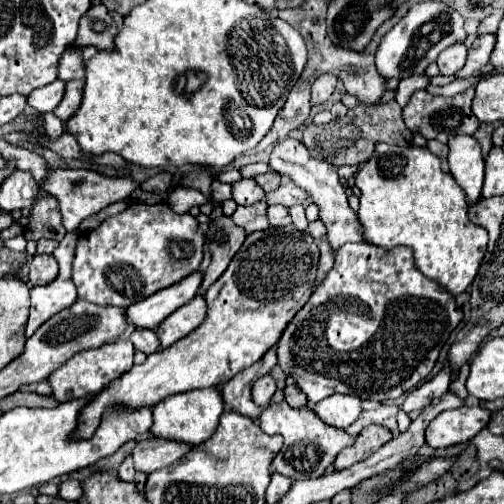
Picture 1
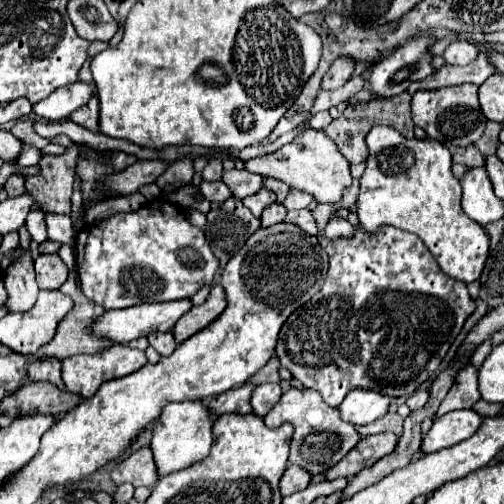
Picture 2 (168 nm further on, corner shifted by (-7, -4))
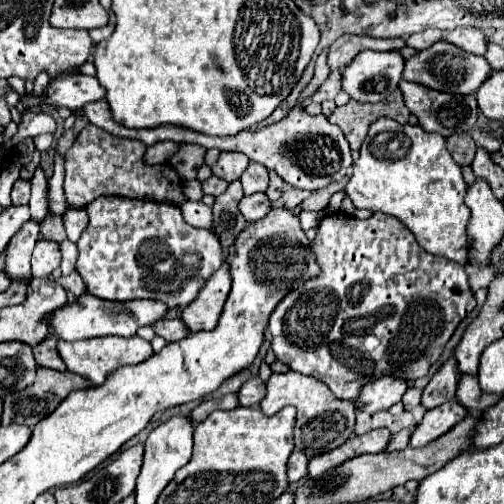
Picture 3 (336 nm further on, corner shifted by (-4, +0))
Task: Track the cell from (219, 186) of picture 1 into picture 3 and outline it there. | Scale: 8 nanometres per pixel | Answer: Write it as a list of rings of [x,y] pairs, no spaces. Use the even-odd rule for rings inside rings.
[[[211,176],[211,178],[203,180],[203,182],[201,182],[201,186],[203,186],[203,192],[205,192],[205,194],[219,196],[219,194],[223,194],[223,192],[227,190],[227,186],[229,186],[229,184],[227,184],[225,180],[217,178],[217,176]]]

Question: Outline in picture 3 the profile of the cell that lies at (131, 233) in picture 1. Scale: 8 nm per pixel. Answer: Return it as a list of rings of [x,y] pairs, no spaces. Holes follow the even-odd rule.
[[[101,196],[85,210],[89,216],[89,224],[77,242],[79,258],[75,270],[87,284],[87,292],[97,298],[119,302],[151,298],[161,300],[169,308],[183,308],[197,298],[209,276],[223,264],[223,248],[219,238],[211,230],[189,226],[183,220],[179,206],[133,200],[125,196]]]

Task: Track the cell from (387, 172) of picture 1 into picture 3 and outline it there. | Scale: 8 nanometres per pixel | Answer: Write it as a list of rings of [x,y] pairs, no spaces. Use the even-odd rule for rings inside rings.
[[[379,118],[371,124],[369,134],[359,150],[359,158],[353,164],[353,176],[347,182],[347,196],[353,200],[355,208],[397,216],[415,234],[423,250],[463,266],[467,264],[467,224],[471,218],[465,204],[465,192],[467,184],[461,176],[461,166],[453,162],[453,156],[445,148],[443,136],[435,132],[429,134],[419,124],[399,124],[391,118]]]

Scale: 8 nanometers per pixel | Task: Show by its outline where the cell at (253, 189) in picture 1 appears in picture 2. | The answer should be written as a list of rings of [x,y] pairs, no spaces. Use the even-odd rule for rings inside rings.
[[[226,170],[222,176],[222,182],[232,190],[232,194],[240,200],[244,200],[250,194],[256,194],[262,188],[262,176],[252,174],[248,170]]]

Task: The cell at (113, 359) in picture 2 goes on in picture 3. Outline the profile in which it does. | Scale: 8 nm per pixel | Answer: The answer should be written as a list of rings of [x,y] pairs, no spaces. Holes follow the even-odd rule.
[[[137,334],[133,338],[121,338],[121,336],[103,336],[103,338],[91,338],[91,340],[79,340],[79,342],[63,342],[59,340],[59,354],[65,360],[67,368],[75,374],[85,376],[87,380],[91,380],[93,386],[99,386],[105,382],[105,378],[115,372],[121,366],[127,364],[141,364],[145,362],[151,354],[153,348],[147,340],[139,338]]]

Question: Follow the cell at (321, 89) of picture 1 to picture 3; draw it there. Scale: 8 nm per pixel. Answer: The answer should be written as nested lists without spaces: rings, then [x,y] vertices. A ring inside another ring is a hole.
[[[345,34],[341,38],[337,38],[329,50],[329,68],[331,70],[341,70],[343,66],[347,66],[357,52],[361,50],[379,50],[379,52],[387,52],[387,50],[395,50],[395,48],[403,48],[405,40],[403,38],[369,38],[369,36],[357,36],[357,34]]]

